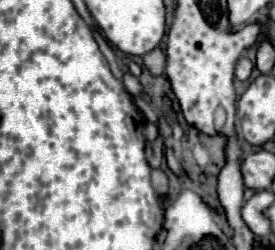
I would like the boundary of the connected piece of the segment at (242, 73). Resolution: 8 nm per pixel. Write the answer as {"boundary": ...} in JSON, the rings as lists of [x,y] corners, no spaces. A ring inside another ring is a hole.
{"boundary":[[[242,56],[242,58],[238,60],[238,64],[236,64],[236,78],[238,78],[238,80],[248,80],[248,76],[252,74],[252,68],[254,68],[252,60],[246,58],[246,56]]]}

